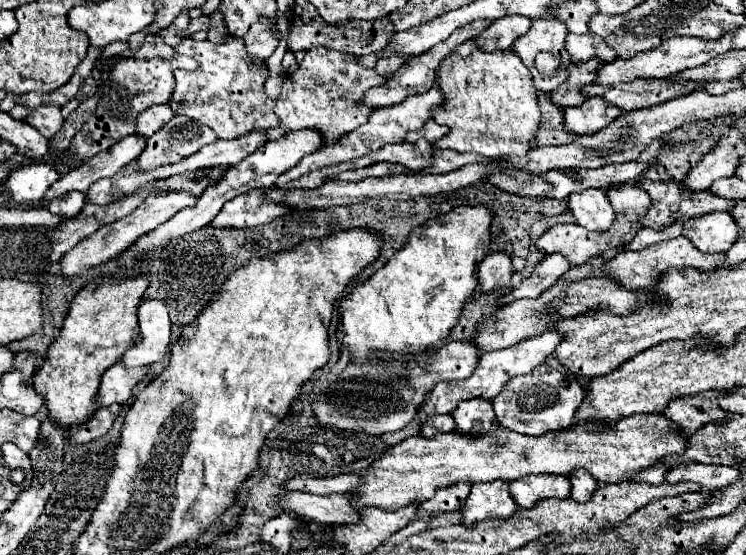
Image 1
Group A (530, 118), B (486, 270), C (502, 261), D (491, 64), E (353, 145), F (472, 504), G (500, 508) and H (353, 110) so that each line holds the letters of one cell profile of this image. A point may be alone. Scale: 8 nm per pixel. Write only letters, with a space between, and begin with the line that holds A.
A D
B C
E
F G
H

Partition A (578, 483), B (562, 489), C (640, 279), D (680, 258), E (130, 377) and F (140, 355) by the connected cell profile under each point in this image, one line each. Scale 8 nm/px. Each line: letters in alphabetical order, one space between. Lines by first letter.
A
B
C D
E
F

